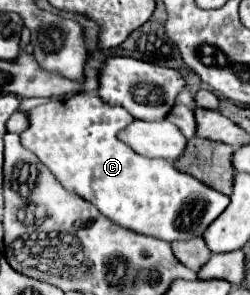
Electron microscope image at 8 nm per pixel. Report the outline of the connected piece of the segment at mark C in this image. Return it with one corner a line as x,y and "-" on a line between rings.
79,93
67,101
51,101
29,111
29,129
21,133
21,143
33,151
49,171
69,189
79,193
83,199
97,205
97,209
109,217
113,223
119,223
125,229
135,233
159,237
163,241
187,241
191,237
203,237
205,229
215,221
229,205
229,197
195,181
195,177
175,169
173,161
167,159
149,159
137,155
129,145
117,139
117,133
125,129
133,117
119,105
105,105
95,93

